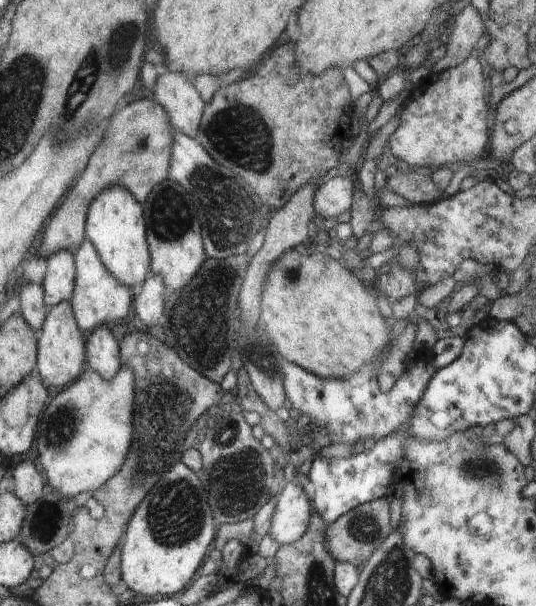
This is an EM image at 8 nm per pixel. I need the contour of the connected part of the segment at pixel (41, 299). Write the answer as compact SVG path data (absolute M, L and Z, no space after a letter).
M23 282L18 295L21 299L20 311L26 323L29 323L34 331L40 332L48 313L48 307L45 304L45 288L40 283Z

